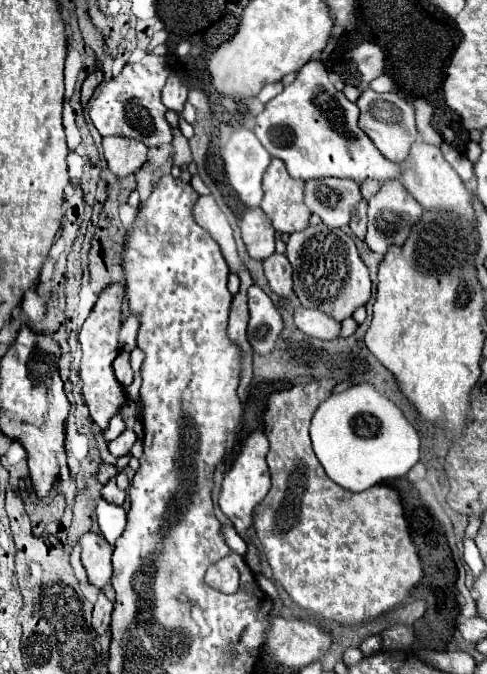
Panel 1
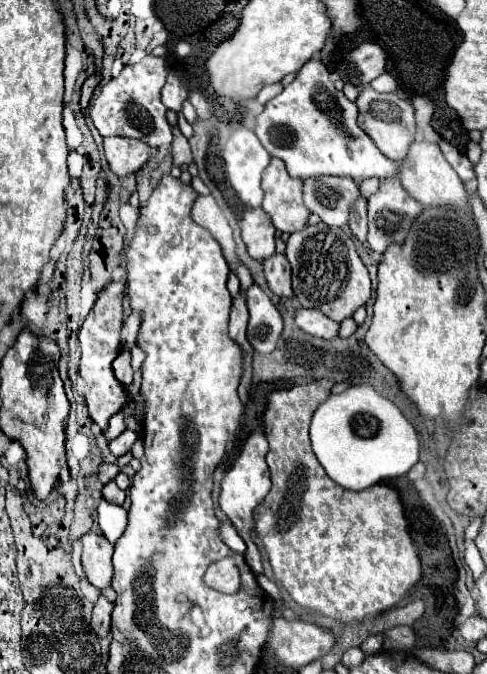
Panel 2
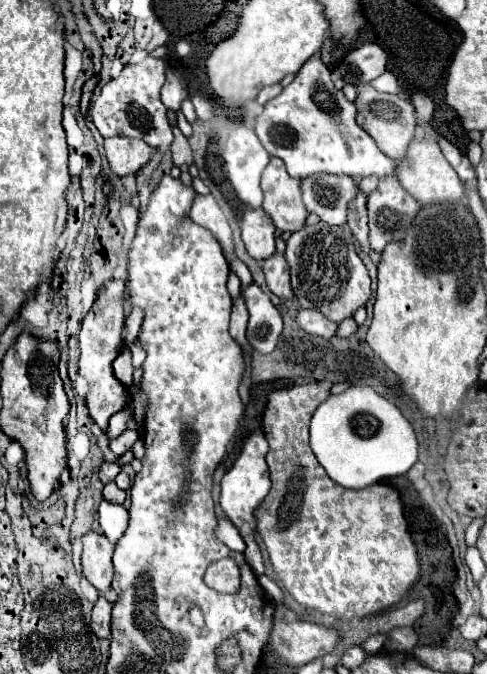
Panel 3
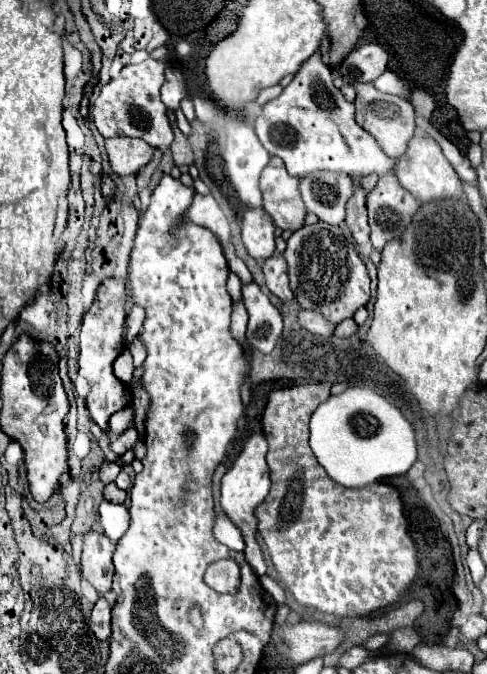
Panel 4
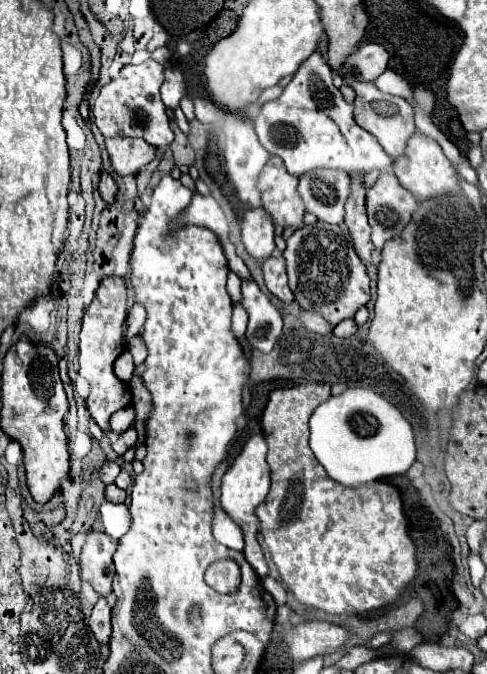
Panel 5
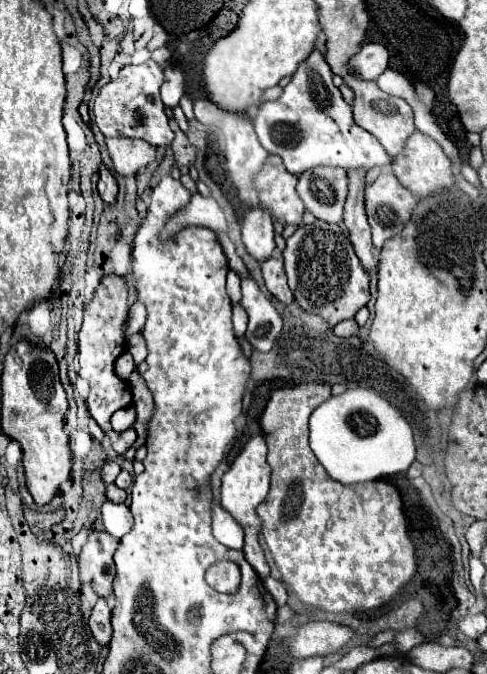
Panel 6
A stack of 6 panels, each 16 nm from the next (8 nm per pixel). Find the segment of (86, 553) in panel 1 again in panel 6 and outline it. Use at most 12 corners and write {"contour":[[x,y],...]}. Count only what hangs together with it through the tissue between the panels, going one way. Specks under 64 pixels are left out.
{"contour":[[90,532],[78,564],[80,580],[108,596],[118,540]]}

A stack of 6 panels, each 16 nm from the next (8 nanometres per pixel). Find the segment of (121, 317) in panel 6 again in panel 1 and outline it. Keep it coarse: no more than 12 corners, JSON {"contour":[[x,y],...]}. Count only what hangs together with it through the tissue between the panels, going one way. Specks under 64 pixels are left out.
{"contour":[[122,284],[98,296],[80,336],[82,396],[108,428],[126,402],[118,356]]}

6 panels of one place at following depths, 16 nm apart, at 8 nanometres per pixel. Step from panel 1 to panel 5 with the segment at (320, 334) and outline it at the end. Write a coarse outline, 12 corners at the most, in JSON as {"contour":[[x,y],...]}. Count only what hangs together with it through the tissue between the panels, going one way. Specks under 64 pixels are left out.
{"contour":[[300,312],[300,322],[320,334],[332,334],[334,326],[316,312]]}

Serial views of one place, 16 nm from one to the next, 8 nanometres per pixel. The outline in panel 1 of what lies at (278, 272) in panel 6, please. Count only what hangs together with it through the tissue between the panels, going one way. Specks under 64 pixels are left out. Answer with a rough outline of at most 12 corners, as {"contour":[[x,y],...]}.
{"contour":[[284,254],[264,260],[272,292],[292,294],[292,266]]}

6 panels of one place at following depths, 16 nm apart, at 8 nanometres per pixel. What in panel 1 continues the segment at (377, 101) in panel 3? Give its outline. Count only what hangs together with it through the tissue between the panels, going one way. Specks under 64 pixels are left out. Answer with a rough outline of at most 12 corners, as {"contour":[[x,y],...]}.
{"contour":[[362,90],[358,126],[402,164],[418,140],[414,108],[396,92]]}

